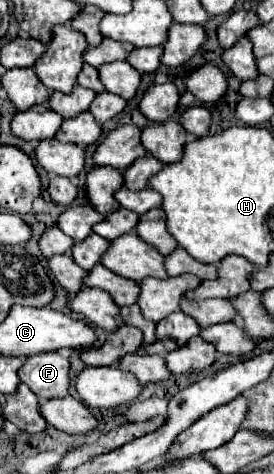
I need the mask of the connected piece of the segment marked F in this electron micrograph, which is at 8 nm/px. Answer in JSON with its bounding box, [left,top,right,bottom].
[17,351,71,401]

